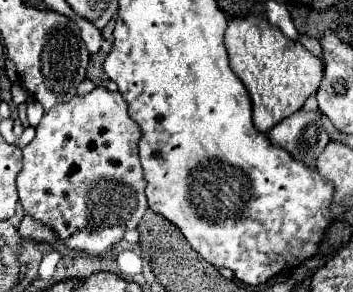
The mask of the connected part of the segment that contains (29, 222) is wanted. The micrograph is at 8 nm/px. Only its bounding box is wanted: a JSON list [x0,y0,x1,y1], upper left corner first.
[19,215,57,241]

